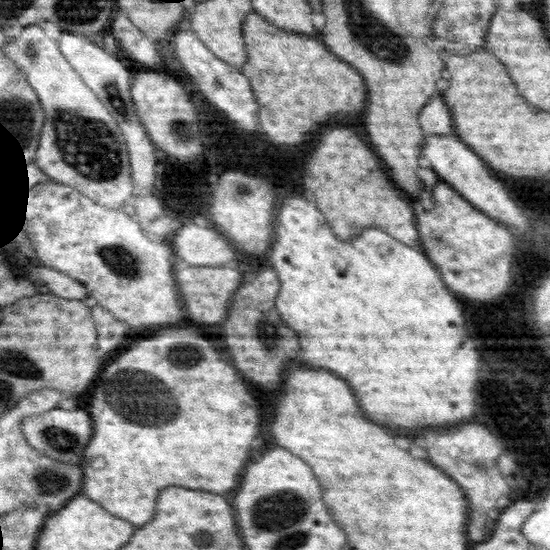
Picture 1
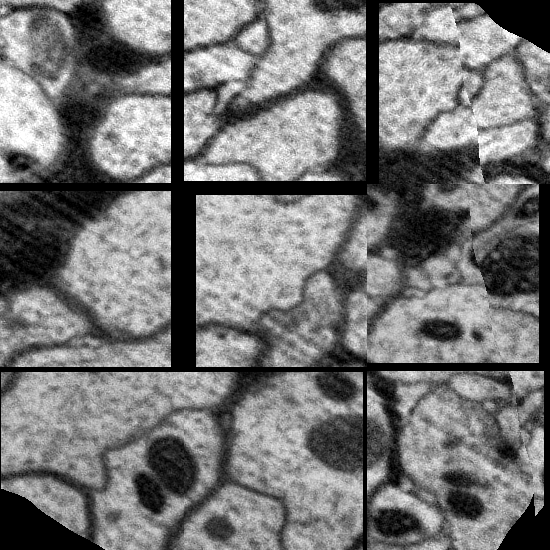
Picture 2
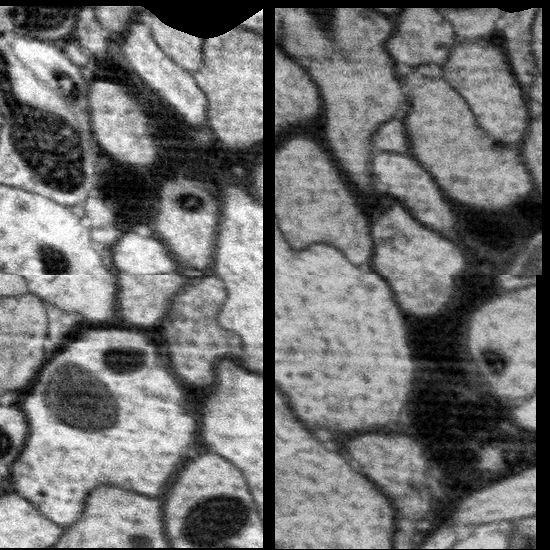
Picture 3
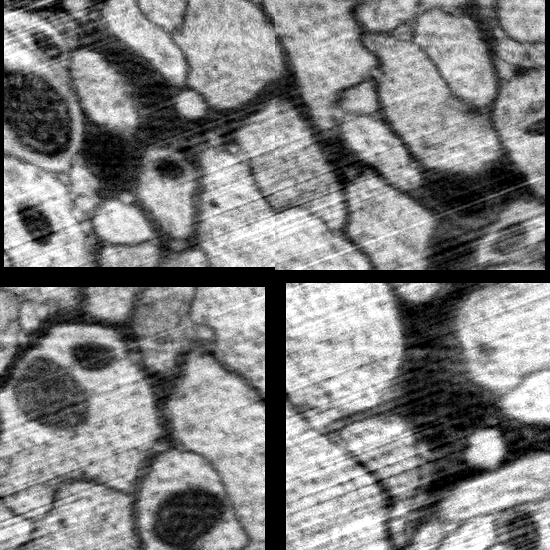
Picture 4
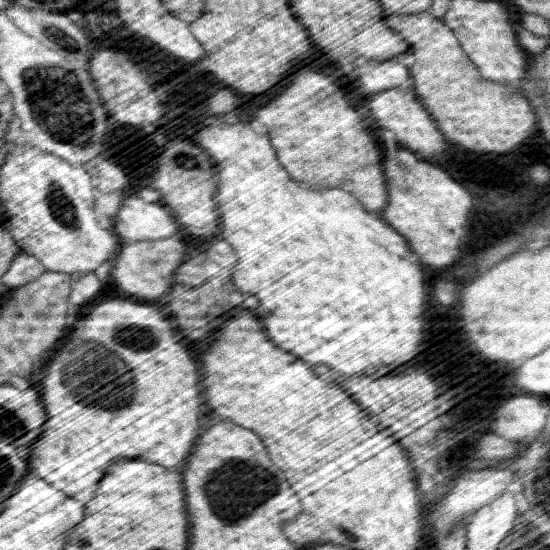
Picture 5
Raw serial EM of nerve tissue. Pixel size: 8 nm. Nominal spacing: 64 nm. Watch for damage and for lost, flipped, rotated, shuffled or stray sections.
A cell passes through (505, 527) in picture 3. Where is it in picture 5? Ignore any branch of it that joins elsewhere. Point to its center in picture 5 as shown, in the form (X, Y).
(491, 525)

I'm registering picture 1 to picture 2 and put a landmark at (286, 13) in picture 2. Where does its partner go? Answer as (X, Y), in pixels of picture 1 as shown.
(415, 74)

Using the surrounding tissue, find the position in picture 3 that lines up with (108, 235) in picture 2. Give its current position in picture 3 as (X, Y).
(393, 362)

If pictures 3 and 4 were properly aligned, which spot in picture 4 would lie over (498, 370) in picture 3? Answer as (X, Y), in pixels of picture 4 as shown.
(495, 359)

